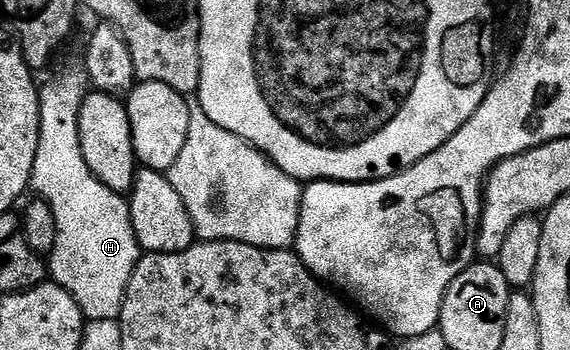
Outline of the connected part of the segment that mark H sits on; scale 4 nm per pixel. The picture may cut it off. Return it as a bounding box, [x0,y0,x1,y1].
[31,64,143,322]

